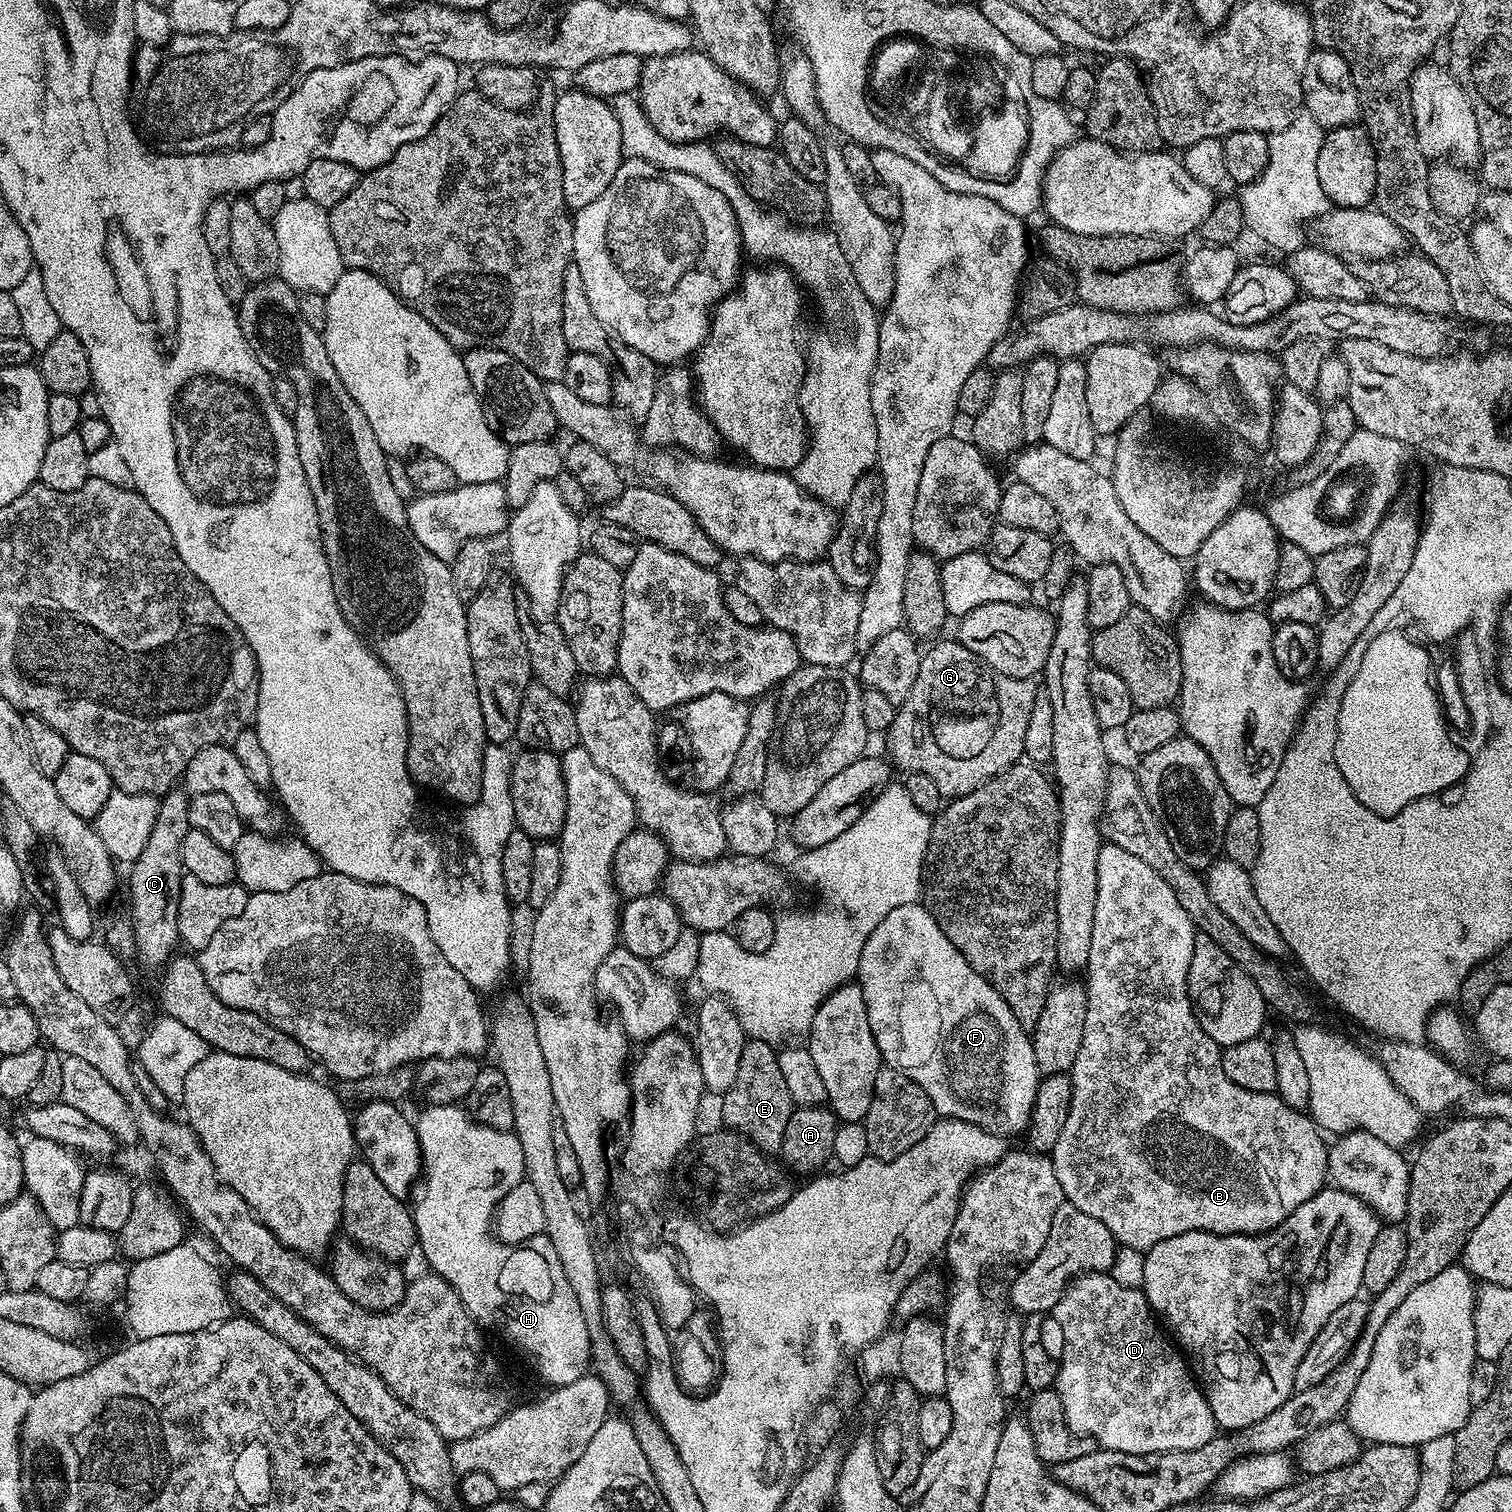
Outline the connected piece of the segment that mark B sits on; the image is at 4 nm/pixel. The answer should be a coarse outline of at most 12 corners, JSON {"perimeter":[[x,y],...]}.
{"perimeter":[[1098,850],[1050,1159],[1117,1245],[1256,1236],[1328,1180],[1226,1078],[1174,890]]}

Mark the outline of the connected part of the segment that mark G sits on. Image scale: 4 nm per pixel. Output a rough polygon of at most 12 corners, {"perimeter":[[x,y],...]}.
{"perimeter":[[959,640],[920,657],[887,730],[941,797],[1024,756],[1038,684]]}

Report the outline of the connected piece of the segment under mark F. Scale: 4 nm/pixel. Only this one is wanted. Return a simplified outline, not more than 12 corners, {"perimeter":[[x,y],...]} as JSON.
{"perimeter":[[923,903],[856,976],[937,1117],[1027,1133],[1031,1035]]}

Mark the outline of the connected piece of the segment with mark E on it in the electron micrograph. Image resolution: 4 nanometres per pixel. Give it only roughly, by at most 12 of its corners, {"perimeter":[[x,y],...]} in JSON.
{"perimeter":[[745,1039],[729,1129],[780,1152],[793,1110],[777,1049]]}

